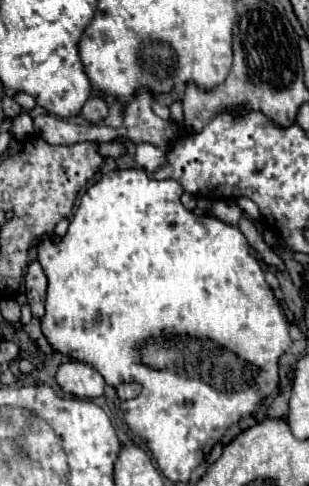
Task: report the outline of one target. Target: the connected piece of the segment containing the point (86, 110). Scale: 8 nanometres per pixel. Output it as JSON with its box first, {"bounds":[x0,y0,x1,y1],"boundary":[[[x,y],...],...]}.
{"bounds":[80,96,108,124],"boundary":[[[100,96],[90,98],[90,100],[84,104],[82,112],[80,112],[80,116],[82,116],[86,122],[90,122],[90,124],[102,122],[102,120],[106,118],[106,114],[108,114],[108,106],[106,106],[106,102],[104,102]]]}

